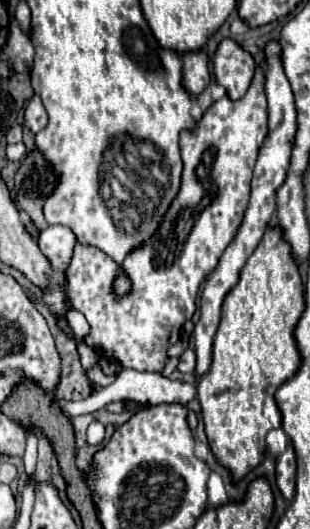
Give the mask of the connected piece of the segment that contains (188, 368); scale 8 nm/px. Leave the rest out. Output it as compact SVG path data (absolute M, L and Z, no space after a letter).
M186 350L182 356L180 356L180 362L178 362L178 370L182 372L182 374L192 374L194 372L194 368L196 368L196 354L194 354L194 350Z

